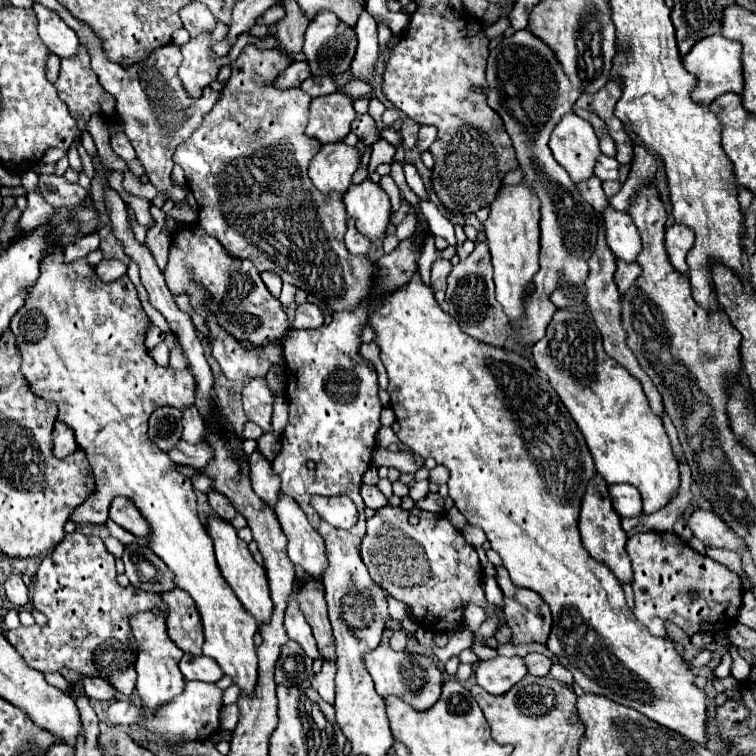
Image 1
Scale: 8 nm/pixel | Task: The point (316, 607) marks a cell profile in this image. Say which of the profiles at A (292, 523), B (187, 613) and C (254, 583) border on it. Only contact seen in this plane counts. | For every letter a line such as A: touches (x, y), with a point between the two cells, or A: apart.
A: touches (313, 577)
B: apart
C: apart

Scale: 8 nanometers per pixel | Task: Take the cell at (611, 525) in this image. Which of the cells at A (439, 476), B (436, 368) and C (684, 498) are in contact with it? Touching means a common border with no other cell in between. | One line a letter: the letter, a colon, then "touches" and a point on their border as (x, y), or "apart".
A: apart
B: touches (583, 543)
C: touches (621, 526)

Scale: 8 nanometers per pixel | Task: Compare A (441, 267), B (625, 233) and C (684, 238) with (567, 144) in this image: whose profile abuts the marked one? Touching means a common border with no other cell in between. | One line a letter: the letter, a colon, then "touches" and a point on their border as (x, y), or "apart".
A: apart
B: apart
C: apart

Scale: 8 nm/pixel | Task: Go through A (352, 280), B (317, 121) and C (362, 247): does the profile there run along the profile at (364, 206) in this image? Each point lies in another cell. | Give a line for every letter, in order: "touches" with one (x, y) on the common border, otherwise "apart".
A: touches (344, 206)
B: apart
C: touches (358, 230)

